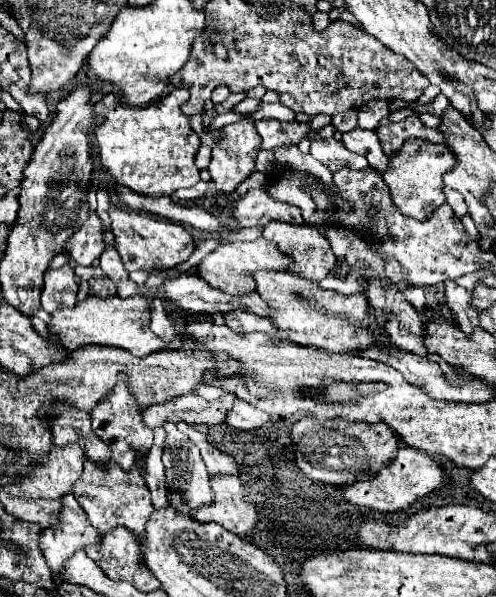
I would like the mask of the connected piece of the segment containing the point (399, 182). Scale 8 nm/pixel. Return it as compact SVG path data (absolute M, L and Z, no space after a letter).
M409 137L399 151L389 155L389 167L383 171L383 179L389 187L391 199L395 207L413 219L425 219L435 207L445 203L445 195L441 191L443 187L443 171L449 171L455 165L455 155L451 155L447 145L437 145L425 139Z

